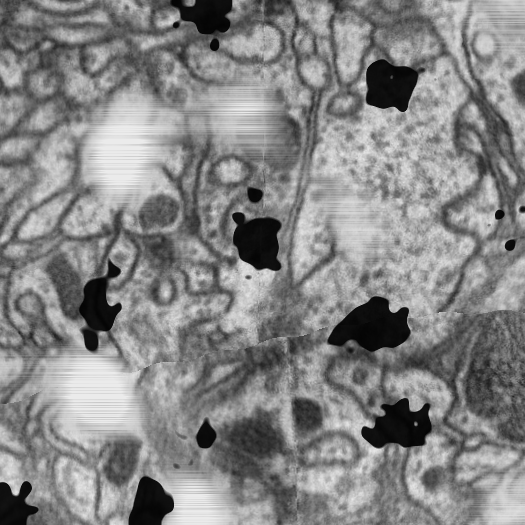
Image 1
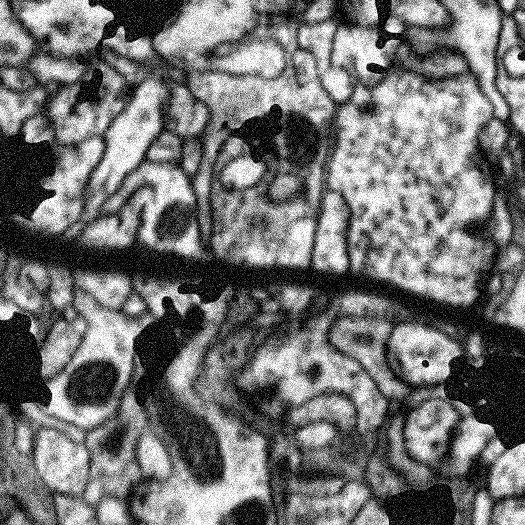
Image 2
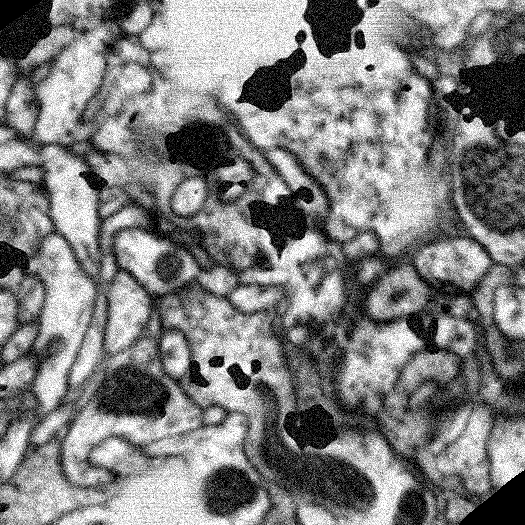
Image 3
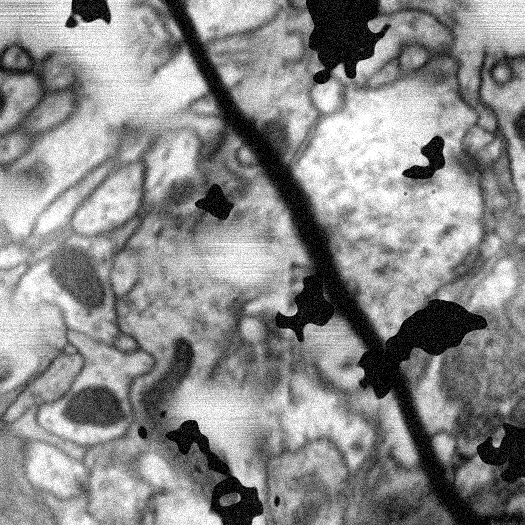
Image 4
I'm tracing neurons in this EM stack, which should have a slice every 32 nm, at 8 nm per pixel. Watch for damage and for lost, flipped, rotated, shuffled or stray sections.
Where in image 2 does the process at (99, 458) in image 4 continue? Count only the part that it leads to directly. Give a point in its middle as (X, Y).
(114, 469)

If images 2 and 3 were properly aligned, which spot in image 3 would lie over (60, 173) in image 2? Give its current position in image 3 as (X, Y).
(52, 277)

